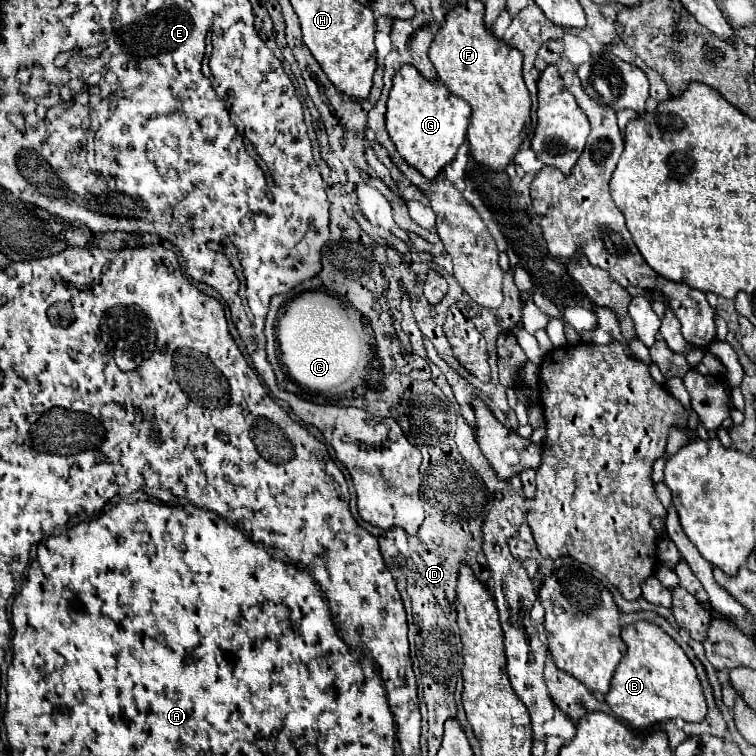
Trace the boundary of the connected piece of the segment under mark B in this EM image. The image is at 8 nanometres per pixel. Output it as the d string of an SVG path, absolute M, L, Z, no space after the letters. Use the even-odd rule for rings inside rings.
M634 622L622 628L622 640L628 650L620 660L606 704L616 716L634 728L646 728L654 722L682 718L684 722L702 722L706 716L706 700L696 670L684 650L656 624Z

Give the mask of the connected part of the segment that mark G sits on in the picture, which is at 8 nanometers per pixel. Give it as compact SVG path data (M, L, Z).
M402 66L394 74L392 82L386 112L386 130L390 140L410 166L432 180L454 160L460 144L466 140L470 106L462 98L452 96L444 84L440 86L422 78L414 66Z

